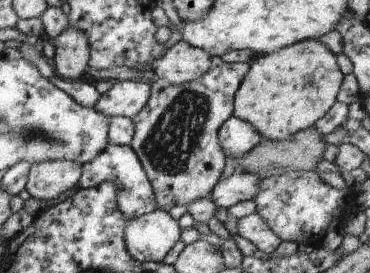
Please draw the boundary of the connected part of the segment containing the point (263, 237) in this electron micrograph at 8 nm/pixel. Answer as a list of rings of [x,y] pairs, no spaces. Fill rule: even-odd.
[[[257,212],[237,222],[237,234],[253,243],[266,256],[275,252],[282,242]]]

